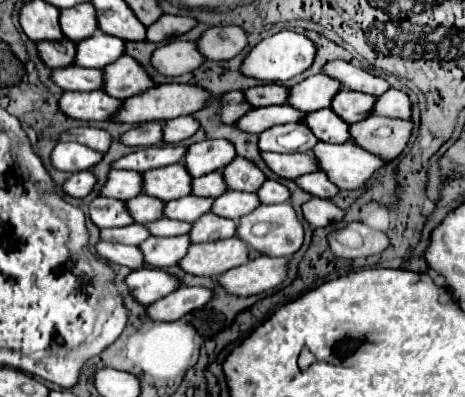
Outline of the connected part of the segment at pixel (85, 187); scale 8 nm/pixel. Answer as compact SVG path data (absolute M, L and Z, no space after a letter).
M84 170L84 172L74 172L74 174L66 180L66 184L64 184L62 188L64 188L64 192L66 192L68 196L84 198L84 196L88 196L88 194L94 190L96 182L98 182L96 174Z

